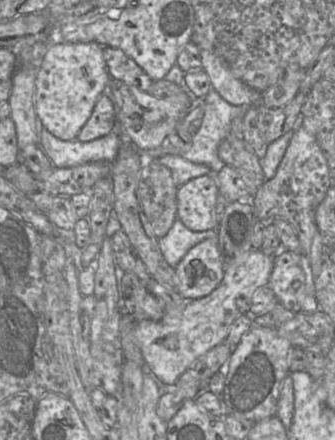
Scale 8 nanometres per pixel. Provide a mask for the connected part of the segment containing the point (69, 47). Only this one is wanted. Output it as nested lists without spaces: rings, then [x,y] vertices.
[[[51,42],[35,79],[35,110],[42,127],[60,140],[76,140],[79,132],[91,117],[99,97],[107,92],[111,82],[114,81],[109,75],[101,45],[95,42]]]

